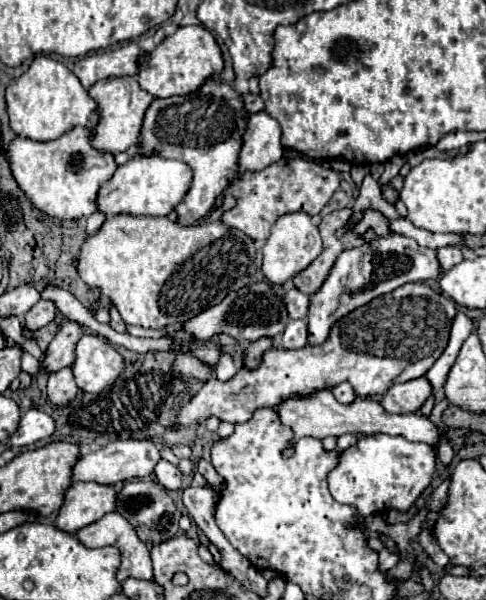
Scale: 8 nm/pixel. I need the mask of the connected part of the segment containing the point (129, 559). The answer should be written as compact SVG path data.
M110 512L106 516L102 516L98 522L84 526L82 530L76 532L76 538L86 546L86 548L102 548L102 546L114 546L120 550L122 556L122 564L116 572L118 582L124 582L126 578L140 578L140 580L152 580L152 560L150 560L150 552L148 546L136 536L134 526L122 518L118 512Z

